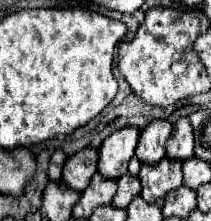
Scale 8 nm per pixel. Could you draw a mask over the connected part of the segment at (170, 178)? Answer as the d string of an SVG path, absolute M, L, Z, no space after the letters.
M164 157L156 165L142 165L138 177L142 181L140 197L152 203L182 185L182 161Z

